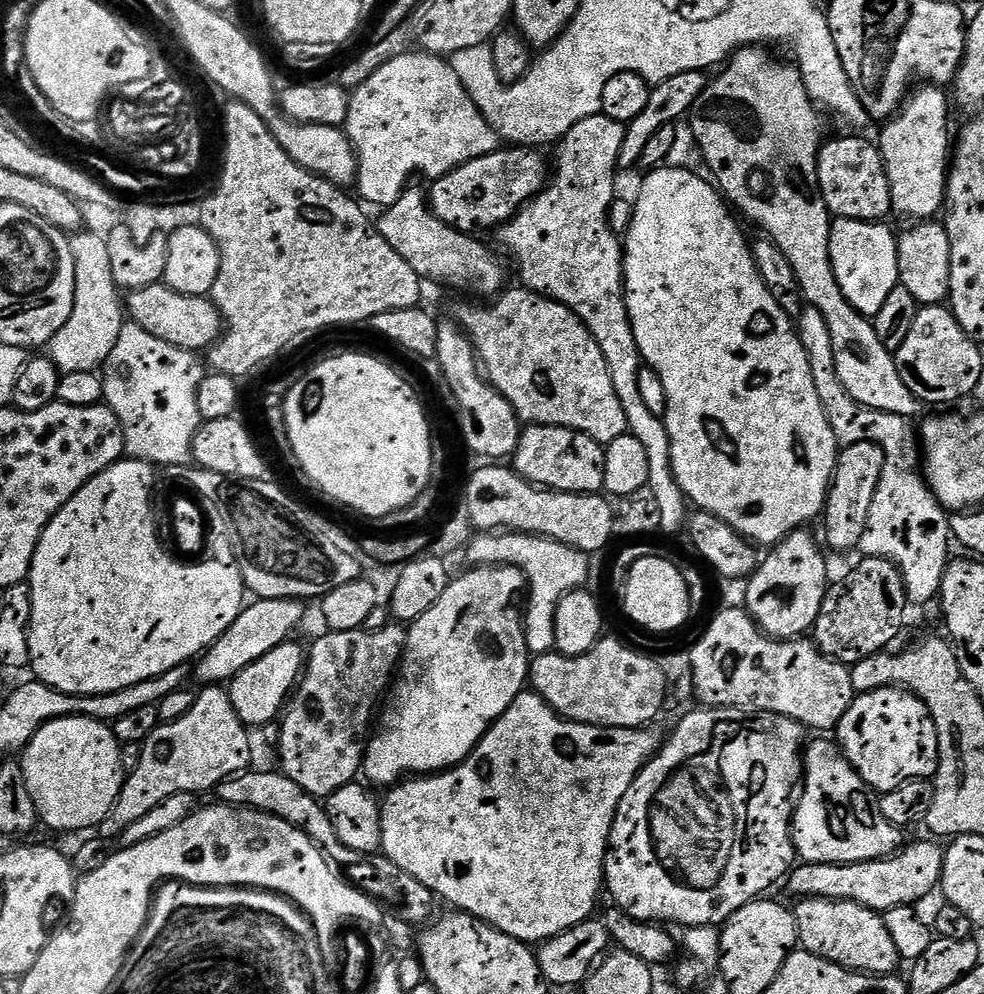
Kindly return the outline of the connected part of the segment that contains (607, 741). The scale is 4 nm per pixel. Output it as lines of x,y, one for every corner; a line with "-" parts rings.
525,690
521,692
514,703
496,719
495,724
489,728
488,733
480,739
476,749
473,750
461,764
456,765
454,768
446,768
443,772
413,775
411,778
405,778
401,780
399,784
387,789
388,797
383,797
380,806
380,817
382,818
382,842
380,843
380,847
383,855
388,855
389,858
397,864
393,865
395,865
405,877
422,882
422,886
426,886
433,894
439,897
439,899
441,896
441,898
448,903
448,906
462,912
469,912
472,916
477,916
480,920
484,920
488,924
491,924
492,927
496,928
499,932
510,934
515,940
523,940
525,942
533,942
532,940
536,940
535,942
543,942
549,940
551,936
562,934
566,930
578,926
583,920
589,919
589,917
595,913
592,911
595,910
596,903
600,900
600,892
602,896
602,889
604,888
604,859
608,853
608,839
612,833
612,823
616,820
618,806
622,802
626,790
630,790
634,778
646,765
648,765
649,760
660,751
660,745
662,743
661,737
656,737
655,734
651,732
652,730
653,729
648,726
642,728
599,728
598,726
590,726
589,724
579,724
573,720
565,720
564,717
559,716
559,714
555,712
537,692

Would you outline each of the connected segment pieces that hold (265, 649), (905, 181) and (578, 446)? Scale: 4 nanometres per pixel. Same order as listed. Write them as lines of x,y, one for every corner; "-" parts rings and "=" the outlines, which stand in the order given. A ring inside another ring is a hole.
259,598
245,603
244,609
234,618
230,630
215,640
195,661
194,676
204,686
224,686
234,679
246,666
258,662
262,654
270,654
280,644
289,643
296,632
296,627
304,620
305,601
290,598
=
920,86
905,99
901,109
883,125
878,139
880,157
886,166
886,178
892,191
892,206
912,222
928,222
941,215
948,195
950,140
948,144
948,96
943,87
=
528,424
520,433
514,468
528,483
544,490
596,494
604,486
604,448
594,438
572,428

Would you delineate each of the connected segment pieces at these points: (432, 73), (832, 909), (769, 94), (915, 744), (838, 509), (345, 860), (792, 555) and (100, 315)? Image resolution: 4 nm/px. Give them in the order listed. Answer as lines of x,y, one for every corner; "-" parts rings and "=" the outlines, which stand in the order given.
412,50
407,56
386,62
351,93
346,131
348,141
356,151
355,191
365,205
381,204
380,208
384,210
398,202
409,187
408,179
415,172
439,178
474,158
497,151
502,144
487,118
480,113
478,106
474,106
470,94
466,94
451,63
423,50
=
804,898
795,905
796,935
803,951
841,964
854,972
892,974
902,964
898,950
886,931
883,915
849,900
=
764,46
739,48
723,65
720,71
724,72
717,71
717,76
713,75
709,79
706,90
702,90
690,113
692,136
696,139
709,170
713,172
711,175
724,199
741,217
749,216
758,224
767,239
775,241
782,254
786,254
790,266
794,266
794,274
800,279
800,291
805,301
825,316
832,334
837,375
850,396
861,406
874,411
909,418
915,417
914,415
923,417
928,405
917,398
906,386
906,382
902,382
893,349
882,344
875,323
854,310
850,302
846,302
846,294
842,294
842,286
838,286
838,278
834,278
830,262
832,220
820,189
820,149
825,139
824,124
820,121
822,112
816,101
810,98
804,84
803,71
792,64
775,60
768,50
=
879,688
873,692
859,693
836,725
834,736
856,773
868,783
869,788
880,794
898,790
898,786
908,780
935,777
936,767
940,765
940,747
934,718
928,707
913,692
903,688
=
872,440
857,445
841,447
836,457
836,469
832,475
832,486
828,490
828,501
824,504
822,525
823,539
836,552
859,549
862,534
866,534
866,522
870,518
870,502
874,502
874,490
882,478
884,450
=
245,770
222,781
214,789
217,801
222,804
230,804
233,808
257,808
260,812
268,812
271,816
277,816
290,822
295,828
303,828
329,861
341,869
348,868
351,864
362,860
361,853
350,850
350,846
342,846
342,838
334,834
334,822
330,822
327,807
317,797
306,794
306,790
302,790
302,786
298,786
298,782
284,775
283,771
252,771
=
808,530
790,533
769,551
772,553
765,560
763,557
757,563
755,572
746,581
748,593
743,601
746,610
756,625
773,640
804,638
816,627
824,595
830,587
828,564
820,553
821,541
817,540
=
89,230
81,231
79,234
73,235
70,239
70,254
74,254
74,286
76,287
76,297
74,298
74,310
70,314
70,318
66,322
66,326
62,326
62,330
58,330
58,334
54,334
54,338
46,346
47,355
55,362
56,367
61,373
65,372
96,372
103,369
106,358
110,358
110,350
114,350
114,342
118,342
118,338
122,334
122,326
126,322
126,308
122,303
121,289
116,287
114,282
114,270
110,270
110,246
107,239
103,235
95,236

